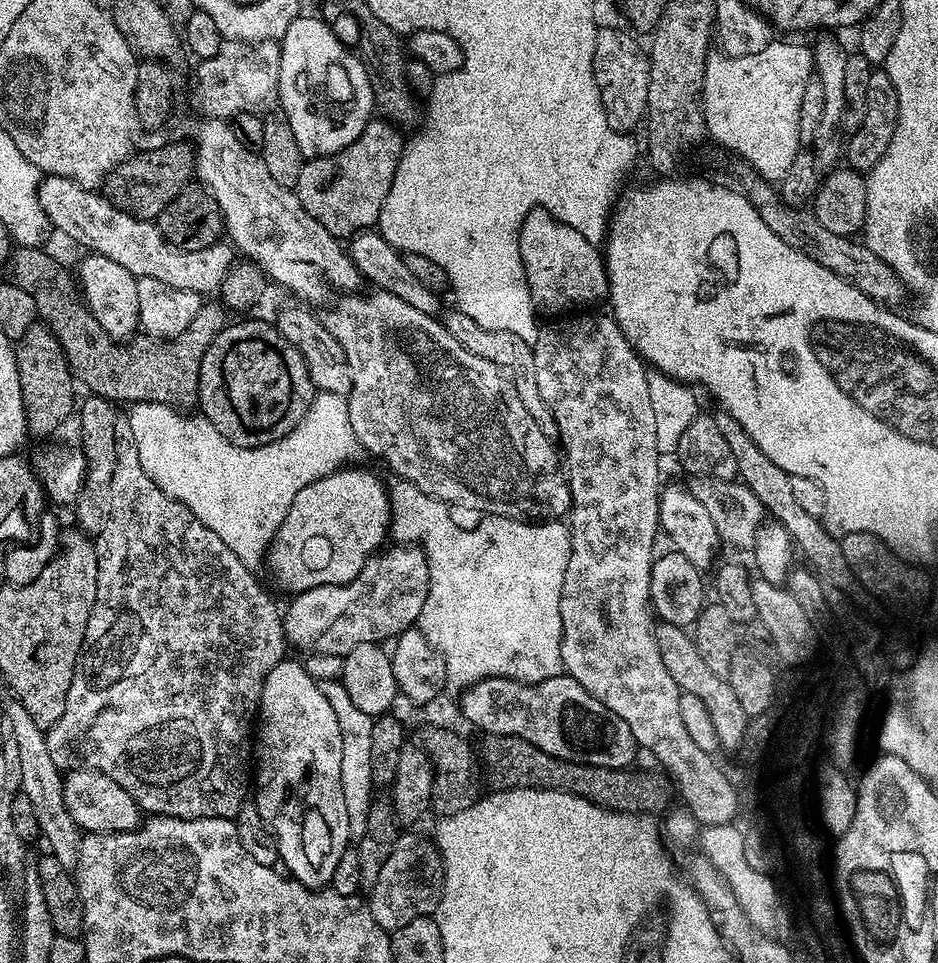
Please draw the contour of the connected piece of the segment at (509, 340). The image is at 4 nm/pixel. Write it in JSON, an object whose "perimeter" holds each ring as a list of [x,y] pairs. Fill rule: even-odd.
{"perimeter":[[[451,311],[443,313],[444,329],[454,338],[458,338],[458,342],[462,342],[462,346],[466,346],[466,350],[470,350],[470,354],[478,354],[478,358],[486,358],[491,364],[495,364],[497,368],[507,373],[513,386],[518,390],[518,398],[522,402],[522,406],[526,406],[530,418],[534,418],[534,422],[540,424],[541,430],[547,436],[555,437],[557,435],[556,423],[552,420],[548,403],[542,398],[542,394],[538,394],[538,381],[534,379],[532,345],[527,344],[522,338],[518,338],[518,334],[510,334],[506,330],[486,330],[482,326],[478,326],[478,322],[474,322],[474,318],[470,318],[464,312]]]}

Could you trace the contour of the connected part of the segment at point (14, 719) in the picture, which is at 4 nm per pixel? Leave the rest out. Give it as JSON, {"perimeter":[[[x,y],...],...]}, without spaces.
{"perimeter":[[[9,699],[3,715],[12,723],[14,738],[18,741],[18,770],[20,775],[19,791],[26,798],[30,798],[30,806],[34,806],[34,814],[38,818],[40,836],[48,843],[47,851],[62,866],[69,870],[75,869],[78,862],[78,850],[82,839],[82,830],[70,818],[64,801],[64,776],[58,766],[54,766],[50,758],[50,750],[46,750],[46,732],[40,728],[30,714],[26,714],[26,706],[22,706],[16,699]]]}

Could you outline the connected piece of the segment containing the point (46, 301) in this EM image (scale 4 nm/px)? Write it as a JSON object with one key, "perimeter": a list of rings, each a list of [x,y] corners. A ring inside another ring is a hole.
{"perimeter":[[[13,247],[6,265],[6,271],[8,271],[6,276],[19,288],[26,290],[26,294],[30,294],[30,298],[34,298],[37,317],[42,321],[43,327],[51,330],[54,338],[58,338],[68,363],[68,369],[72,372],[73,381],[77,385],[85,384],[89,388],[87,391],[93,396],[101,396],[113,402],[125,400],[125,405],[128,406],[154,402],[155,404],[168,404],[177,410],[191,409],[188,407],[191,404],[193,407],[197,403],[200,394],[202,358],[206,354],[206,350],[210,350],[210,342],[214,342],[214,338],[218,338],[218,334],[230,320],[224,305],[219,302],[201,303],[198,314],[194,314],[194,322],[190,322],[190,326],[186,326],[186,330],[182,330],[182,334],[178,334],[172,340],[153,340],[150,336],[140,334],[127,342],[121,342],[110,334],[106,334],[106,330],[102,330],[102,326],[98,326],[98,318],[94,318],[94,314],[84,303],[73,273],[71,276],[50,253],[44,251],[48,250],[43,247]]]}

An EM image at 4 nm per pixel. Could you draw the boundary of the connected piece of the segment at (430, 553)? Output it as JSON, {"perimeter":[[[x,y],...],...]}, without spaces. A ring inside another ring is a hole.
{"perimeter":[[[396,478],[392,482],[393,484],[387,485],[388,501],[392,503],[390,536],[393,541],[399,542],[401,545],[423,547],[424,557],[428,563],[428,593],[426,594],[426,602],[422,602],[422,614],[418,621],[418,627],[420,633],[430,642],[430,646],[434,646],[440,651],[440,657],[446,666],[448,684],[451,687],[456,687],[456,690],[463,690],[469,684],[477,684],[478,681],[491,676],[519,680],[521,684],[537,684],[546,678],[561,675],[564,663],[560,657],[560,639],[564,631],[560,614],[560,595],[562,594],[562,578],[566,574],[566,562],[570,558],[568,524],[556,518],[547,522],[529,522],[527,519],[518,519],[511,526],[507,521],[485,521],[484,525],[474,534],[454,534],[453,528],[446,526],[445,507],[442,501],[434,502],[418,486],[414,486],[406,480]]]}

